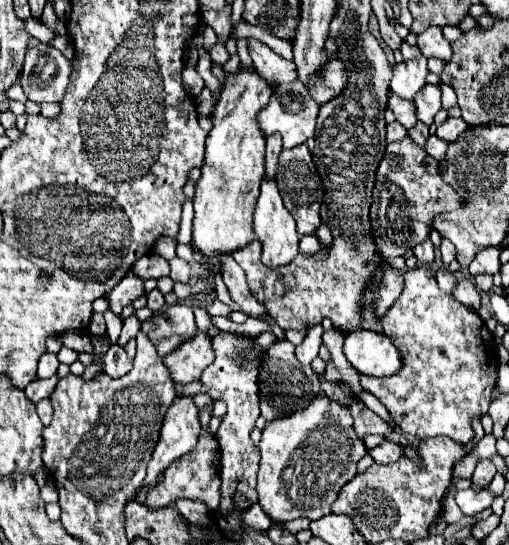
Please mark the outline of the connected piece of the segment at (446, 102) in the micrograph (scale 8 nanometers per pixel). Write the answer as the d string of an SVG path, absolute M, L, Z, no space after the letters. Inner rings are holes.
M439 84L439 90L441 90L441 98L443 98L443 108L445 110L449 110L451 106L457 104L457 96L455 96L455 92L447 84Z

